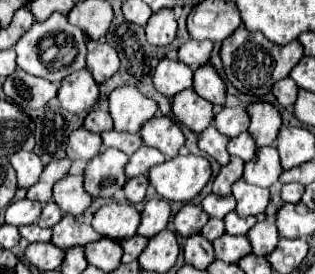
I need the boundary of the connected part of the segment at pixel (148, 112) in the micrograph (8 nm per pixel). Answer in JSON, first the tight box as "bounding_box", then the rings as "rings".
{"bounding_box":[109,86,157,132],"rings":[[[121,86],[109,94],[109,112],[117,132],[139,132],[157,112],[157,102],[143,96],[137,88]]]}

